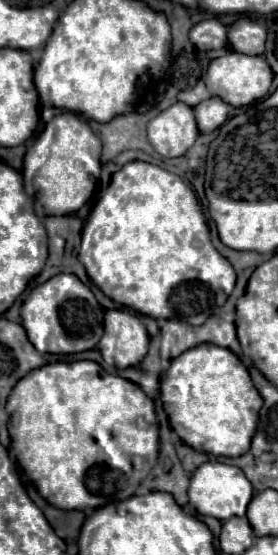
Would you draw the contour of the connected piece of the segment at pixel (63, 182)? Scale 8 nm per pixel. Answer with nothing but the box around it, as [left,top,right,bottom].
[22,112,101,218]

